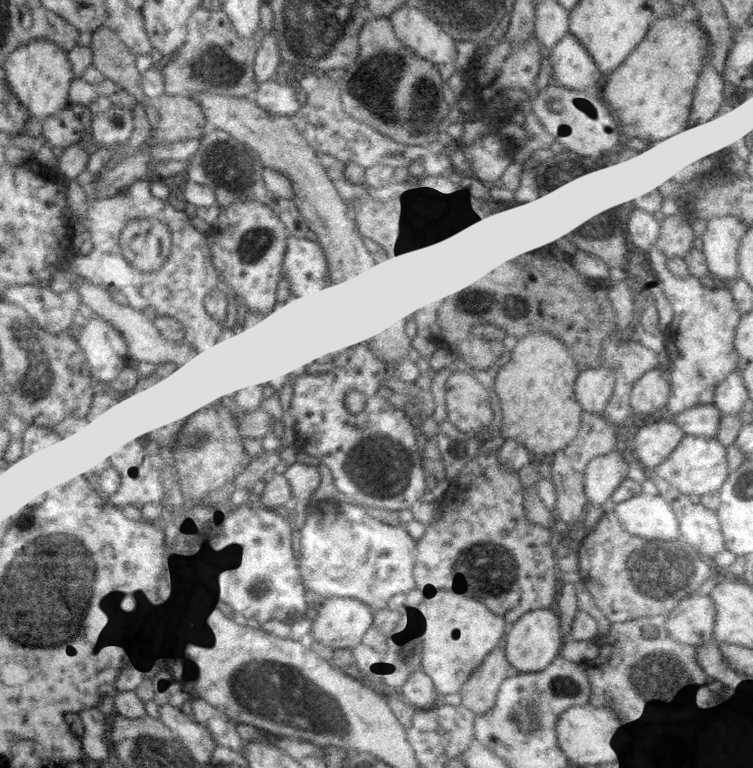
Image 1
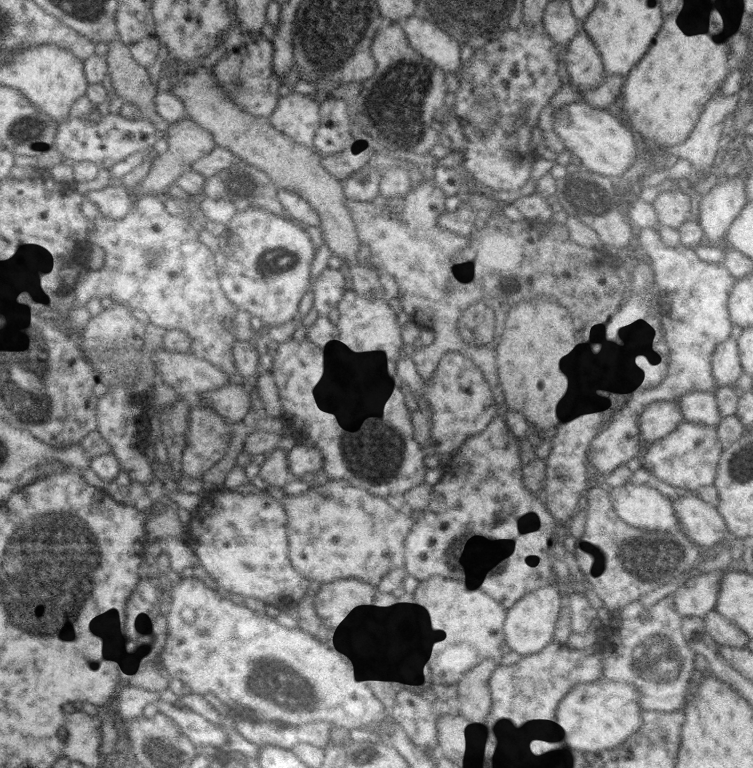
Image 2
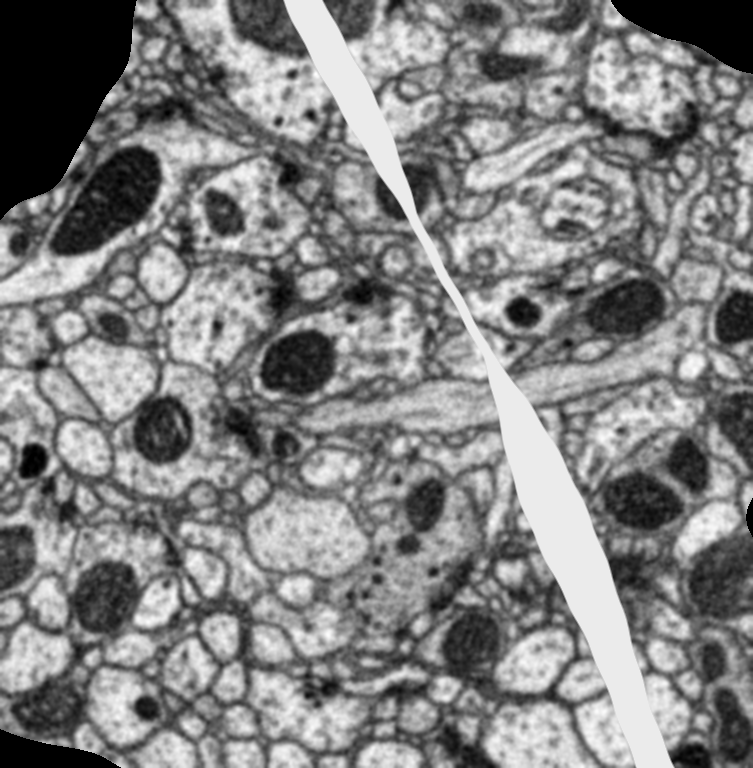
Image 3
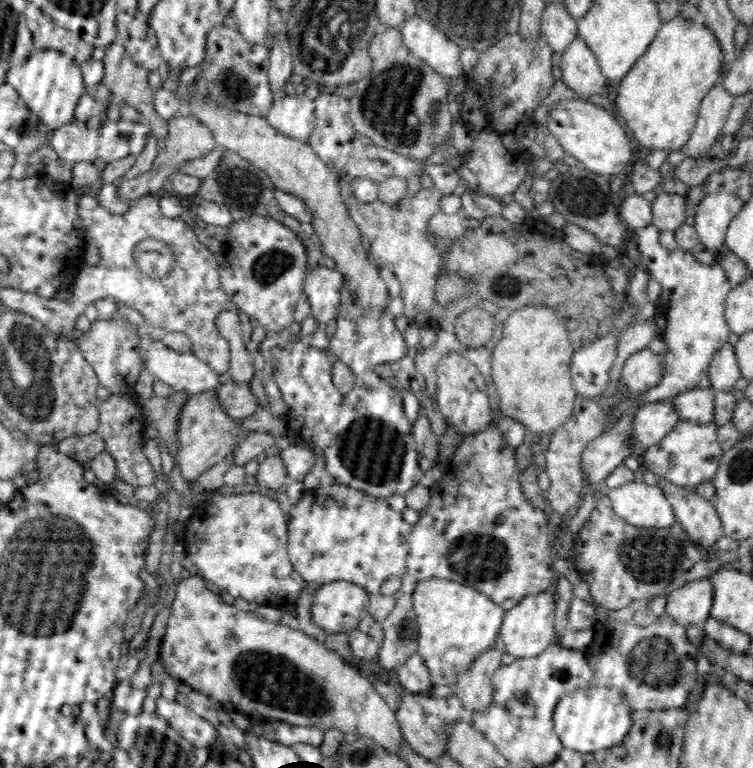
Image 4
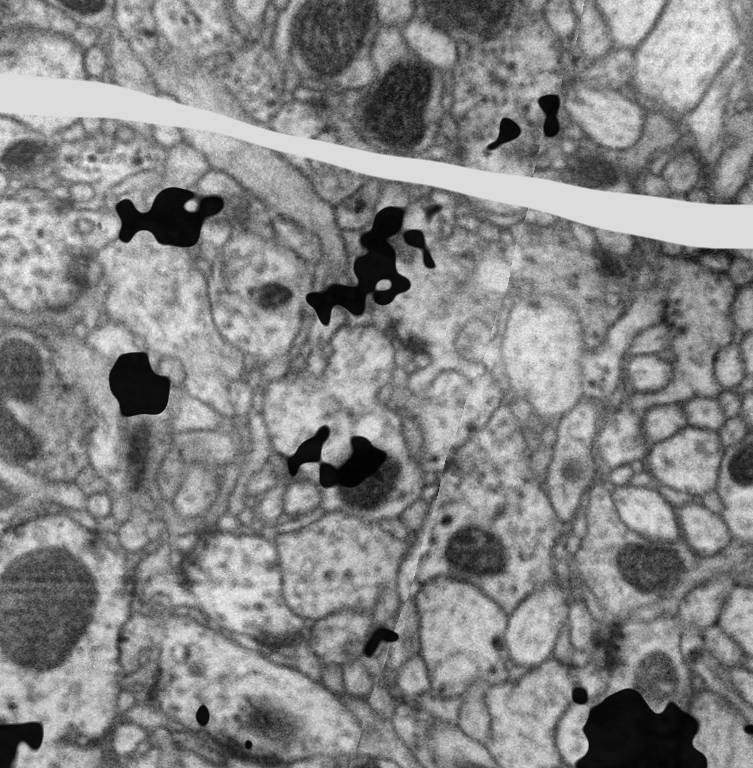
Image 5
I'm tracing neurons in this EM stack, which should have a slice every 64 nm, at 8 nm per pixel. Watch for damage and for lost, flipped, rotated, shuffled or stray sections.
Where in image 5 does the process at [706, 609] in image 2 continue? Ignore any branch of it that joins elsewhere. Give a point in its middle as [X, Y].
[705, 605]

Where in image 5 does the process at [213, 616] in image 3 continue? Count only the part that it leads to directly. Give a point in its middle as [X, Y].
[663, 422]

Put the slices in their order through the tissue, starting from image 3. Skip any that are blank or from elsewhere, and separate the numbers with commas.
3, 1, 4, 2, 5

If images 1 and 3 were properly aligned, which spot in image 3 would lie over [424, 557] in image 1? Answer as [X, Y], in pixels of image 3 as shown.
[194, 378]

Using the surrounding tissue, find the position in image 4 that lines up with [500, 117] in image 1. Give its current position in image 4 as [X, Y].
[507, 130]

